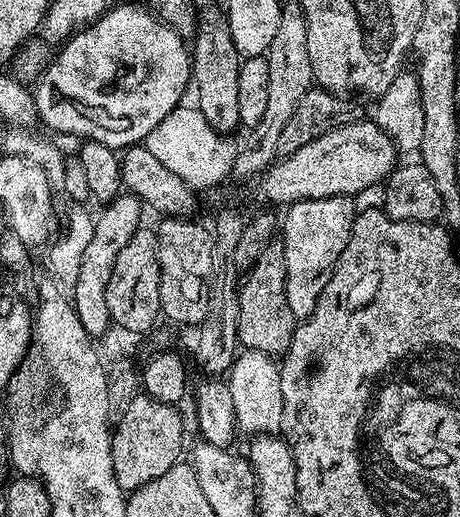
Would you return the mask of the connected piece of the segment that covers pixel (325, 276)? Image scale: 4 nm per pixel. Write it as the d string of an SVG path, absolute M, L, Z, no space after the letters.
M348 195L304 199L292 204L283 215L283 238L285 240L285 264L287 265L287 305L291 305L294 320L304 321L315 313L315 305L343 253L349 240L354 200Z

